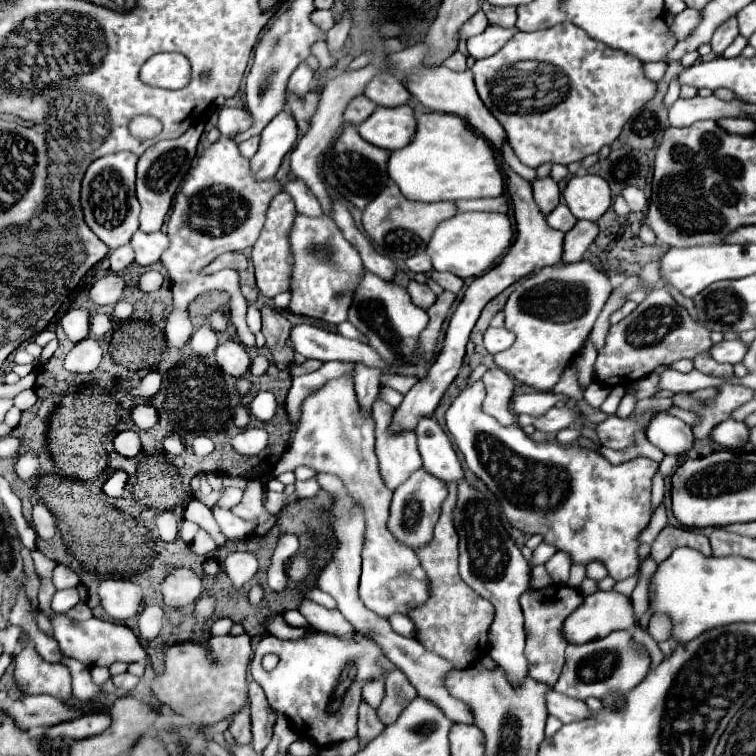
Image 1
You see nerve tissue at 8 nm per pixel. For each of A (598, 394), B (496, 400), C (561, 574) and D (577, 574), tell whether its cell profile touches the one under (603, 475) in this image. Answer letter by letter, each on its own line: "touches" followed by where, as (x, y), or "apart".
A: apart
B: touches (490, 414)
C: touches (565, 554)
D: touches (578, 564)

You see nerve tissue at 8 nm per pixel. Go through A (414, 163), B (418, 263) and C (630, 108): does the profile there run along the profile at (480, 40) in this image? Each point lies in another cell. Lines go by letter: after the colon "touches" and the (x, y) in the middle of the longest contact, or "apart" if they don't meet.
A: apart
B: apart
C: touches (499, 49)

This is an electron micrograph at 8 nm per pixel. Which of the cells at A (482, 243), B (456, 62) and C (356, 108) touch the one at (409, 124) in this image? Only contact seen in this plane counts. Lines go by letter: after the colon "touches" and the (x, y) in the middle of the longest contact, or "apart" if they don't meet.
A: apart
B: apart
C: touches (368, 116)

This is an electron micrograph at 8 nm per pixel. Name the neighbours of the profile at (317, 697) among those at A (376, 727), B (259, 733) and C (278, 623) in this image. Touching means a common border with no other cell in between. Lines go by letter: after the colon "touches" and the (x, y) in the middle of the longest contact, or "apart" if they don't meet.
A: touches (357, 719)
B: touches (264, 693)
C: touches (284, 638)

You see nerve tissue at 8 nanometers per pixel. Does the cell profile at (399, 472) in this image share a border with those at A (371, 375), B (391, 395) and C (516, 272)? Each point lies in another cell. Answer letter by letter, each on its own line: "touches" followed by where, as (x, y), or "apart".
A: touches (372, 404)
B: touches (386, 402)
C: touches (396, 432)

